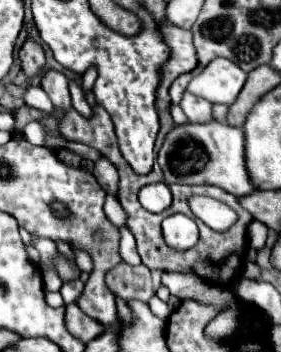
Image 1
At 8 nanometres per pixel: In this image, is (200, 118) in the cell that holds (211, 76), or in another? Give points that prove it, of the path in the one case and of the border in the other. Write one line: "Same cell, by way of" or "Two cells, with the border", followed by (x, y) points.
Two cells, with the border (187, 91), (195, 96), (209, 100), (214, 105)

